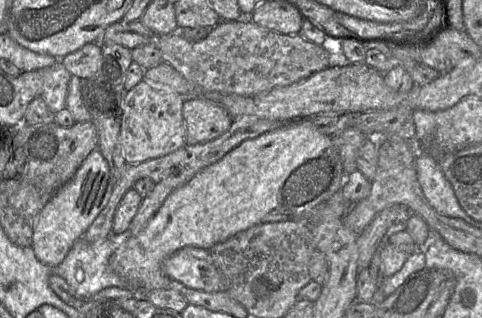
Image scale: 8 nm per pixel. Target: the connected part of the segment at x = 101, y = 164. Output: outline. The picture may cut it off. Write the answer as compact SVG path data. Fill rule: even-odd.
M98 148L84 159L75 175L47 202L34 222L32 248L37 259L50 267L58 266L73 243L85 232L107 205L113 191L114 178Z

